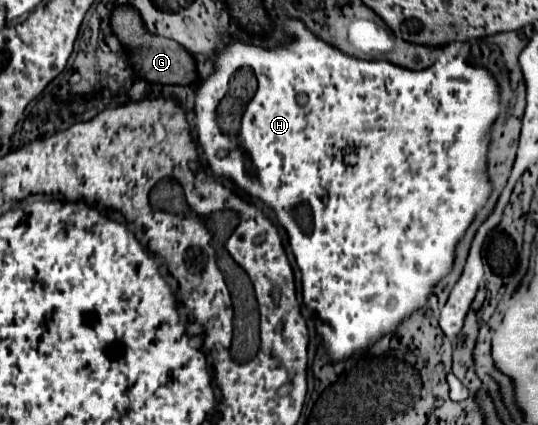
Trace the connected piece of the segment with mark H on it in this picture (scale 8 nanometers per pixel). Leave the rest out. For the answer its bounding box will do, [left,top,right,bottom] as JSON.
[196,19,502,361]

